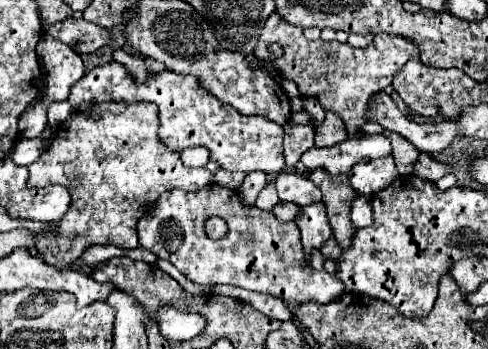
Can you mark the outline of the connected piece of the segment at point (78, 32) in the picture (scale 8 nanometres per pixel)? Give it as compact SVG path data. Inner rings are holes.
M67 18L57 24L51 24L45 28L45 32L65 42L69 48L77 50L77 54L91 54L111 42L109 30L85 20L75 20L75 18Z

